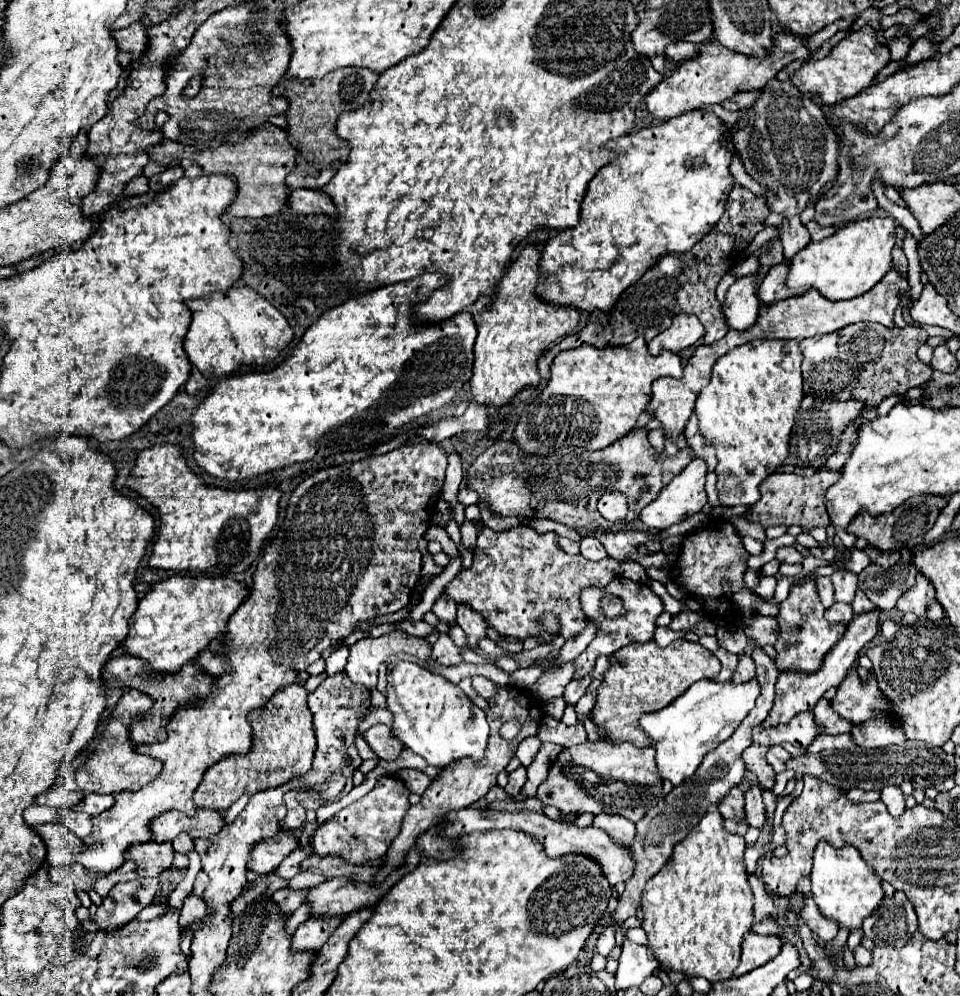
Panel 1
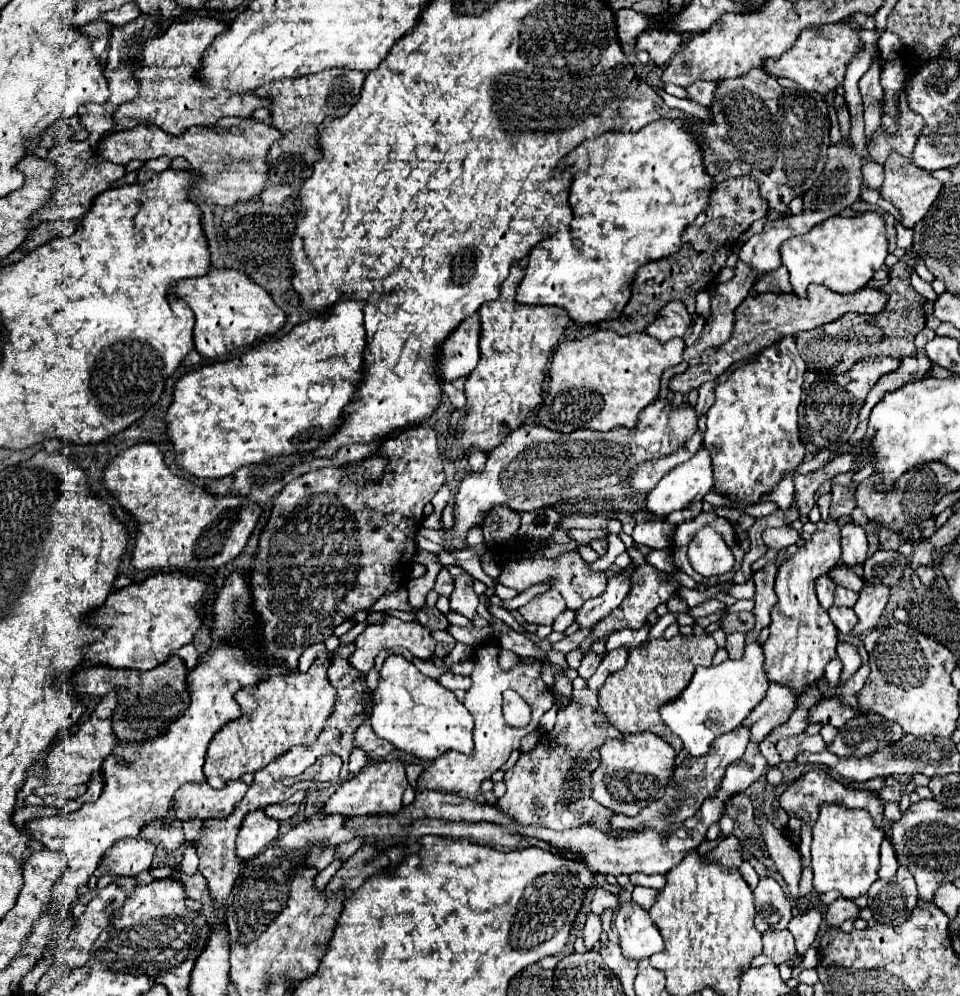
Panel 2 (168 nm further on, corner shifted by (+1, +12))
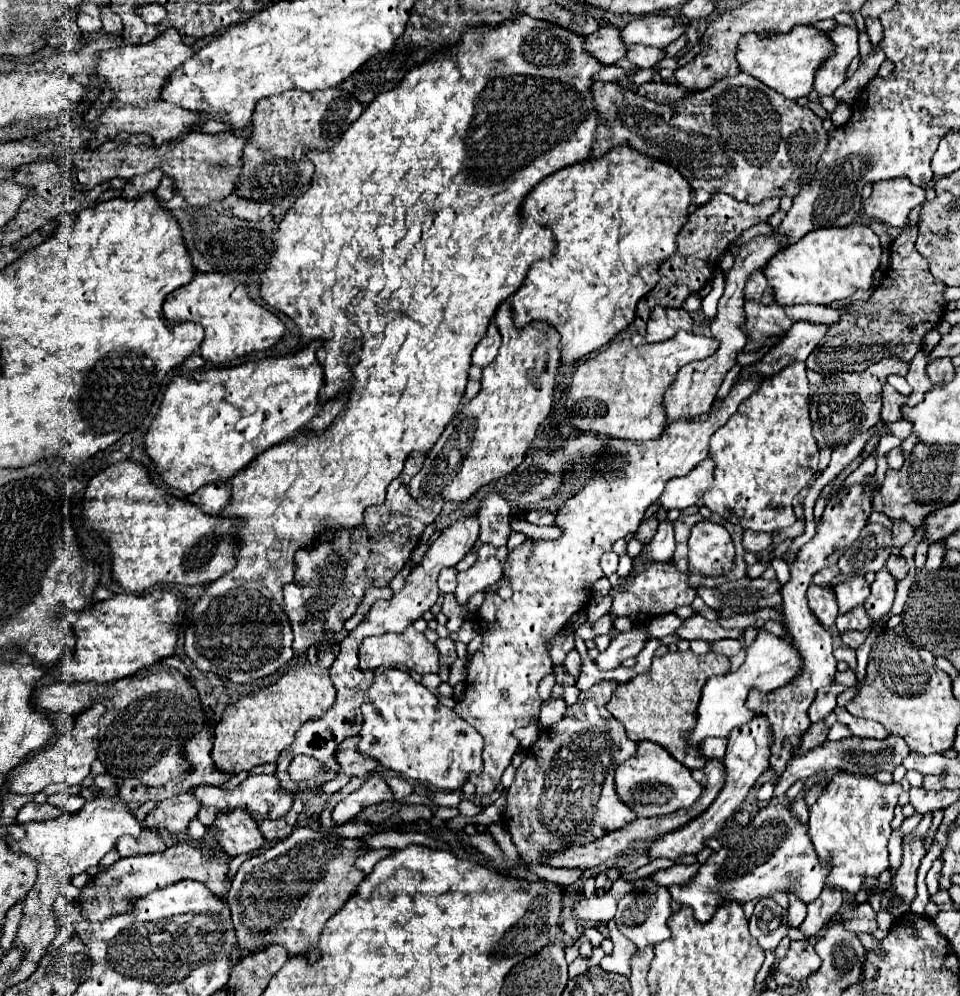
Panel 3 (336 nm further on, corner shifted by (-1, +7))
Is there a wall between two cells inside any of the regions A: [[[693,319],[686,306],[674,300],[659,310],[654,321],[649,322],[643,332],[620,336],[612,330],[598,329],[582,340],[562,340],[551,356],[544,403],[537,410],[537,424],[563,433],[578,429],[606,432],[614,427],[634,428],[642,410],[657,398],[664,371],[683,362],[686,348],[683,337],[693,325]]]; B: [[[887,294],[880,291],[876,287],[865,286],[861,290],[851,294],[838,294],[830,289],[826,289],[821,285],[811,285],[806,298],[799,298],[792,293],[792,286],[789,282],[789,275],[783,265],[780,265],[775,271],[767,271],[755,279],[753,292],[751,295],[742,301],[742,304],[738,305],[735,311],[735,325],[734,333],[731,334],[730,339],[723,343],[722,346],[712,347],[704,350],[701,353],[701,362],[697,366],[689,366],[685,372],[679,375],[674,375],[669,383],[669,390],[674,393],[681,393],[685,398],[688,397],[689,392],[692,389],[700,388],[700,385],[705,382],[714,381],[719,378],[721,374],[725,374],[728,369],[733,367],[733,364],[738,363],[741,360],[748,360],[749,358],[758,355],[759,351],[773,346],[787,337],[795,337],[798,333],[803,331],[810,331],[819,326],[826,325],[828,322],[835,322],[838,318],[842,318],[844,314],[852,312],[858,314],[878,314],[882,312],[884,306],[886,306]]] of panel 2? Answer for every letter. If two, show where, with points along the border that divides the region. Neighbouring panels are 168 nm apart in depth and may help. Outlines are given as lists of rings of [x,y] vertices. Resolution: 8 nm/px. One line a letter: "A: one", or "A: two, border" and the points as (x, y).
A: two, border (644, 331), (662, 342), (673, 337), (682, 338)
B: two, border (753, 292), (772, 292), (791, 293)

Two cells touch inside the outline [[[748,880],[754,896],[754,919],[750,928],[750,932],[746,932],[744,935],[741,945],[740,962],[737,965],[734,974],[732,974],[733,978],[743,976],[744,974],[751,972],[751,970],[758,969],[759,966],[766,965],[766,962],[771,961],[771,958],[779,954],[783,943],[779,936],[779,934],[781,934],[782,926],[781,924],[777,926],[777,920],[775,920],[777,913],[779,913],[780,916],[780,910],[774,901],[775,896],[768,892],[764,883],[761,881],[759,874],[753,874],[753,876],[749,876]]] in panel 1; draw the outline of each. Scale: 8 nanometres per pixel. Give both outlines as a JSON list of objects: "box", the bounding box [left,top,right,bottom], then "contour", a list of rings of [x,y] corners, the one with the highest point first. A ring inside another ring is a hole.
[{"box":[748,874,782,936],"contour":[[[759,874],[749,876],[748,880],[754,896],[754,919],[750,931],[756,934],[779,936],[782,926],[781,924],[777,926],[777,920],[775,920],[777,913],[780,916],[780,910],[774,901],[775,896],[768,892]]]},{"box":[732,932,782,977],"contour":[[[746,932],[741,945],[740,962],[732,977],[743,976],[751,970],[758,969],[759,966],[766,965],[766,962],[779,954],[782,943],[780,936]]]}]

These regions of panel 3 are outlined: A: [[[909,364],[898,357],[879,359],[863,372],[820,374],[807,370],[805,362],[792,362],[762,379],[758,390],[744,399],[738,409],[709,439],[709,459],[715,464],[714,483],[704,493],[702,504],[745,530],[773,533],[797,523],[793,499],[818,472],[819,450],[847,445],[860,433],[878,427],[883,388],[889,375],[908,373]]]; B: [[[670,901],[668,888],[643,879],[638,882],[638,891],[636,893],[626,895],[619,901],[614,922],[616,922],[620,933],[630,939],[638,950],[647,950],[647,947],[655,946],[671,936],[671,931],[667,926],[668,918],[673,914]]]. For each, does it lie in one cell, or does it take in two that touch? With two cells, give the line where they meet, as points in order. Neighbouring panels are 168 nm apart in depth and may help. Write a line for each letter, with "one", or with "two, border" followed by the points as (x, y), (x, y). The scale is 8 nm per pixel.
A: two, border (807, 370), (811, 435), (819, 449)
B: one

